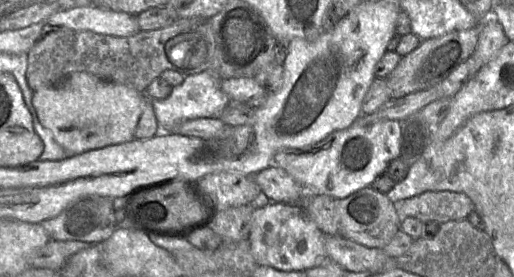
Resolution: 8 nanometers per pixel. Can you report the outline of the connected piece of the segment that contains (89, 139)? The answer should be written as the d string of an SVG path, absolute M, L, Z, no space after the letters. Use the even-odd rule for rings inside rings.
M88 72L71 73L57 86L33 91L32 102L41 124L71 155L135 139L146 94Z

